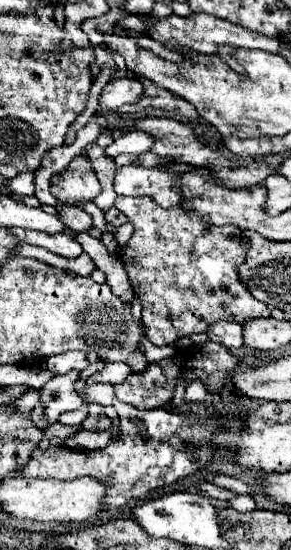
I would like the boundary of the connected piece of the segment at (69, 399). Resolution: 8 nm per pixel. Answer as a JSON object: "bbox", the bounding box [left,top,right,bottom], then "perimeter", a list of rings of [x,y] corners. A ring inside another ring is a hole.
{"bbox":[31,371,83,431],"perimeter":[[[71,371],[67,375],[55,375],[47,381],[45,387],[39,389],[41,397],[37,407],[31,413],[31,421],[37,429],[45,431],[49,425],[59,421],[59,415],[65,411],[75,411],[83,407],[83,399],[75,393],[75,381],[79,379],[79,371]]]}

